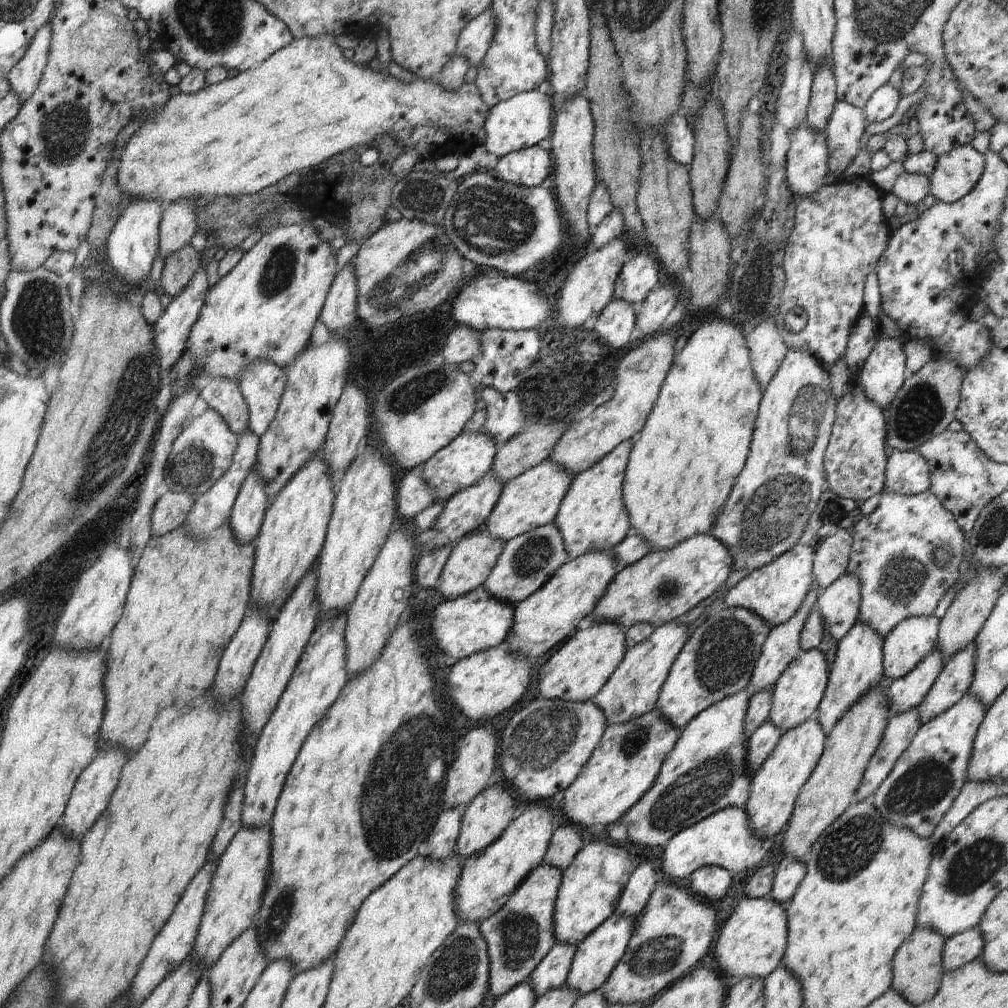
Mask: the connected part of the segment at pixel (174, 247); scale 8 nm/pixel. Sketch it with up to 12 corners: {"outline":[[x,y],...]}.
{"outline":[[192,198],[164,206],[158,254],[190,245],[197,224]]}

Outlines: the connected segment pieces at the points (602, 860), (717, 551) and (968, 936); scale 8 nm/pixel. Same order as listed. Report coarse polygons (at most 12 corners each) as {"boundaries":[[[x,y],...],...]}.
{"boundaries":[[[585,843],[562,871],[556,943],[613,915],[634,867],[619,844]],[[710,534],[614,575],[592,624],[665,625],[720,590],[729,550]],[[976,926],[943,946],[945,972],[980,959],[984,941]]]}

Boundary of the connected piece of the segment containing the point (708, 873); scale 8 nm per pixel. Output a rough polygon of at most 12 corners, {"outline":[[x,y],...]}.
{"outline":[[722,867],[695,870],[692,893],[718,904],[735,875]]}

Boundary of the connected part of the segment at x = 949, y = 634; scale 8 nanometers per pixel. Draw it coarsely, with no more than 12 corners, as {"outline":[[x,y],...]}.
{"outline":[[979,569],[939,622],[944,660],[972,644],[1006,587]]}

